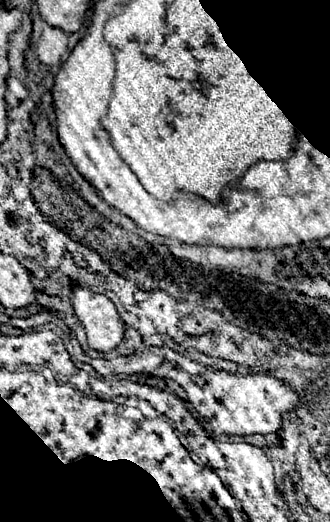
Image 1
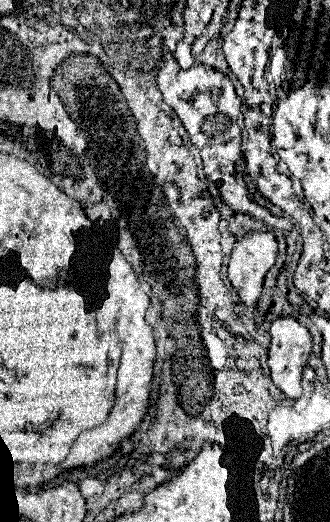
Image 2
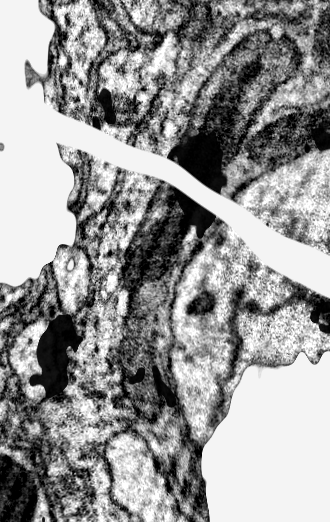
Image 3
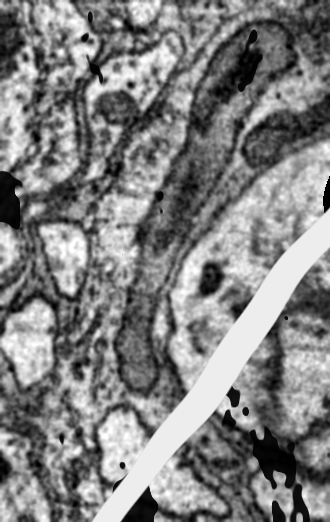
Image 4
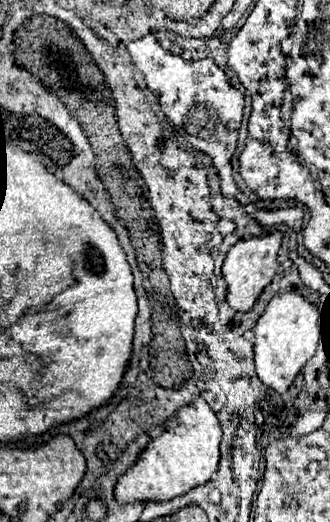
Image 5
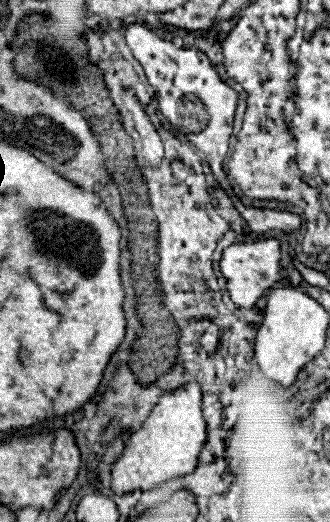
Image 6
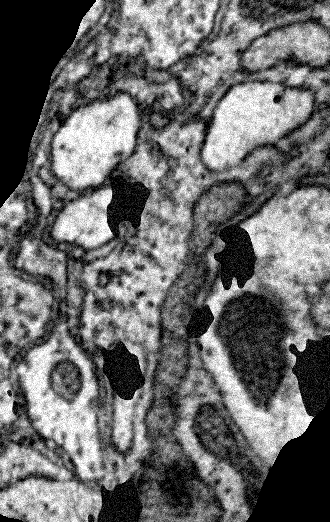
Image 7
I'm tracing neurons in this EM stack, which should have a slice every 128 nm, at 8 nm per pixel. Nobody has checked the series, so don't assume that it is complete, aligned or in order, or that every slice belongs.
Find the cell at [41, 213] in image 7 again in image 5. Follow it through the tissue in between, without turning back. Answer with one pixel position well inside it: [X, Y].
[311, 275]

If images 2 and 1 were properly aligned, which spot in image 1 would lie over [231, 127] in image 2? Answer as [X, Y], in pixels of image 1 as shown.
[209, 405]

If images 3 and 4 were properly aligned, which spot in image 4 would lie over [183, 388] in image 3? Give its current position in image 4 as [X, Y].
[173, 364]

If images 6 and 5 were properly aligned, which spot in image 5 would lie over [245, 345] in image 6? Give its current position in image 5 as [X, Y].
[239, 351]

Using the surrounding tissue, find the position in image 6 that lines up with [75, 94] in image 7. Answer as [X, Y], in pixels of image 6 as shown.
[324, 362]

